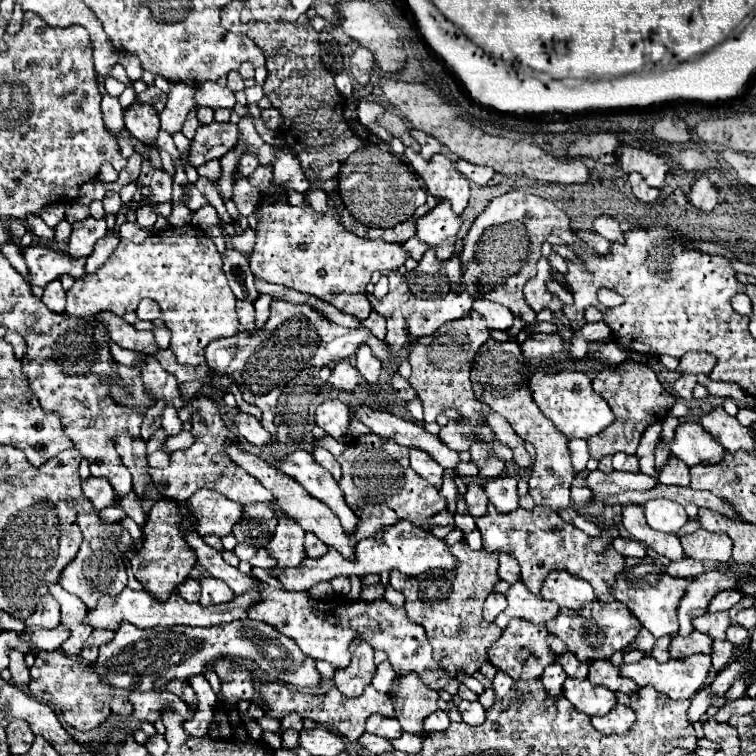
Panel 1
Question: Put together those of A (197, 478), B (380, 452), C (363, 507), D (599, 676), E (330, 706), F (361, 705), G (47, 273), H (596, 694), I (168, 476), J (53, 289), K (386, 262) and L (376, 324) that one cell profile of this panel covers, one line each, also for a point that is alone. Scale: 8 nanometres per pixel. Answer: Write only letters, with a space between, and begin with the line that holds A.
A I
B C
D
E F
G
H
J
K
L

